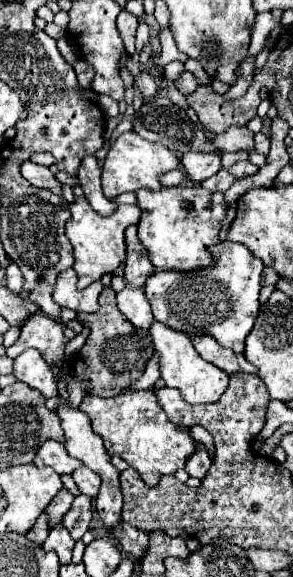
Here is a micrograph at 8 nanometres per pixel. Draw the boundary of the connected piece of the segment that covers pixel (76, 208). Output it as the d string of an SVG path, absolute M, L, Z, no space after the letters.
M85 196L75 198L75 202L69 206L69 210L71 210L71 218L65 224L65 234L73 246L73 256L75 256L73 270L79 276L77 286L85 288L91 282L99 280L103 274L113 272L125 260L125 230L127 230L127 226L139 222L141 210L137 204L131 204L131 206L123 204L113 214L101 216L99 212L93 212L93 208Z

